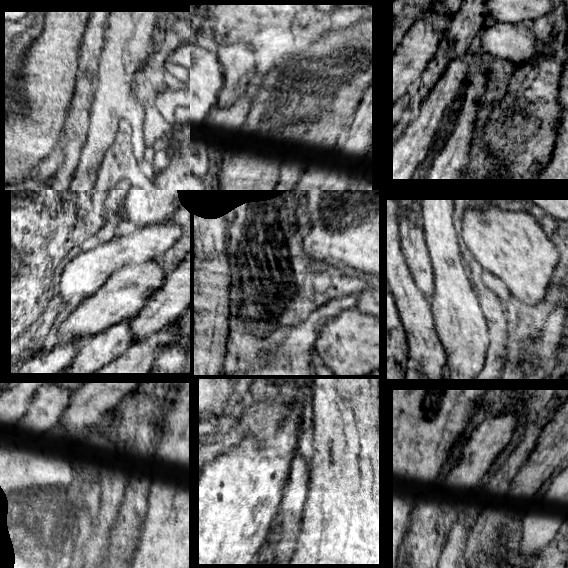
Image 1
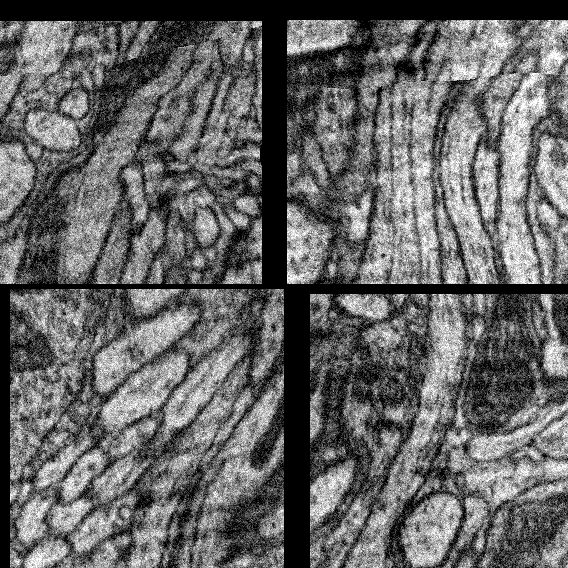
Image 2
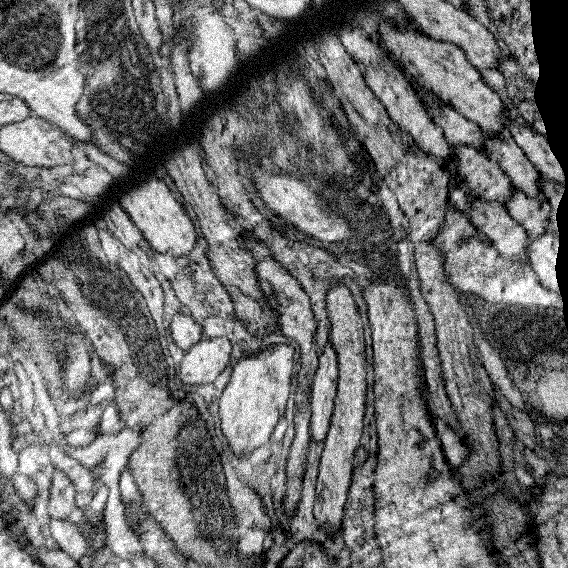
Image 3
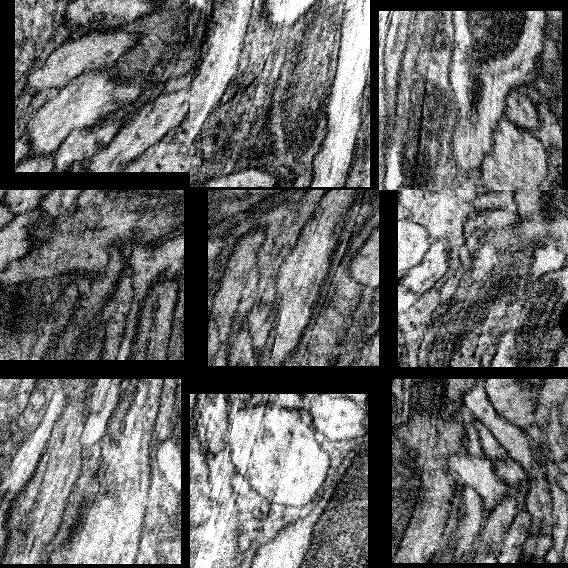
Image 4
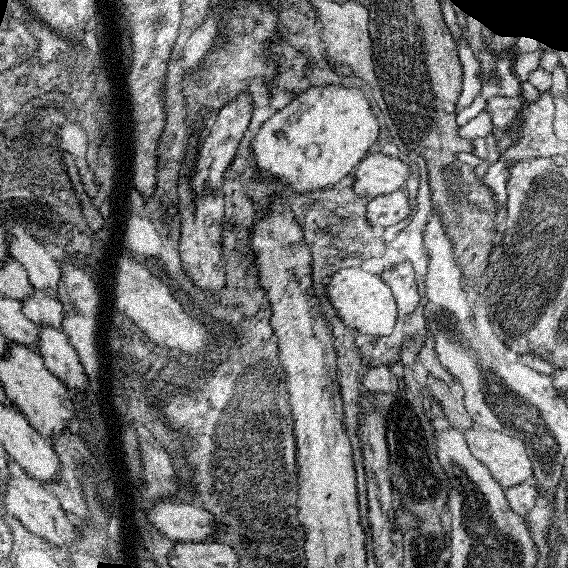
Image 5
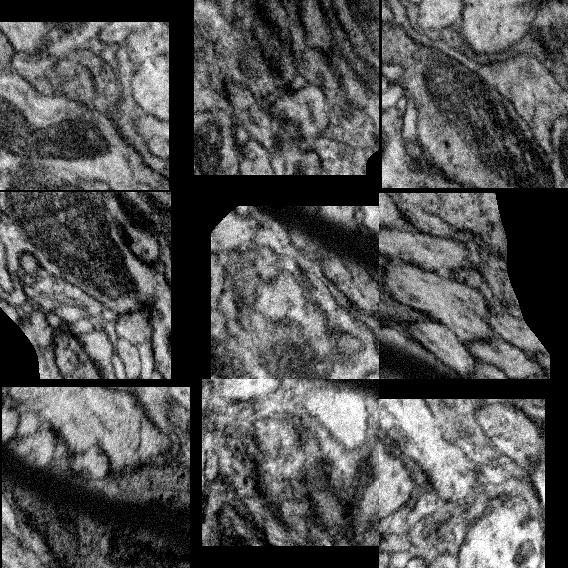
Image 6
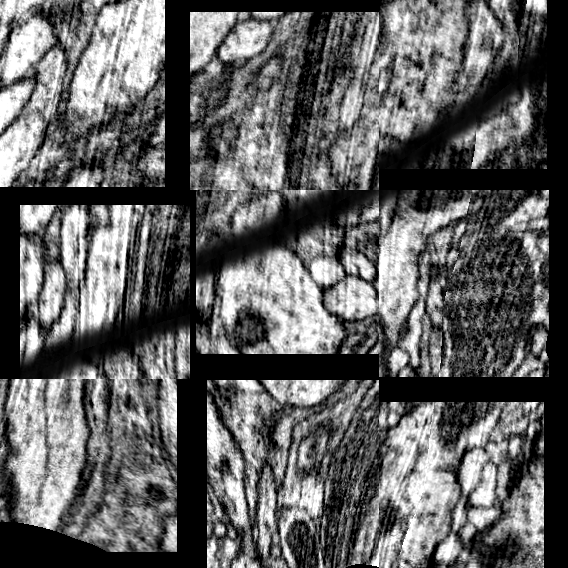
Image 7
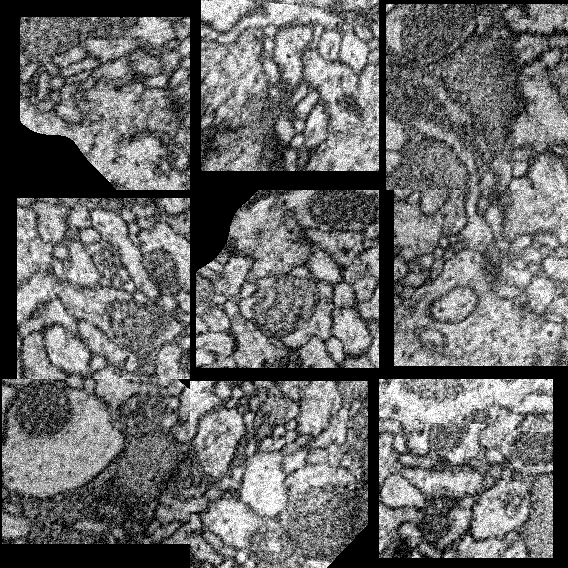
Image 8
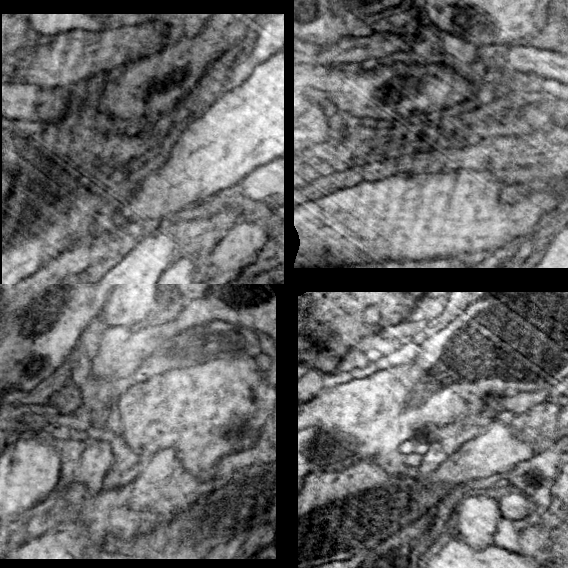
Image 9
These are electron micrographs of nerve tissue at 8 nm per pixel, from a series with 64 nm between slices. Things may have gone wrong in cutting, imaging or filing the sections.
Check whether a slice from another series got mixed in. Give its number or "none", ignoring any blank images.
8

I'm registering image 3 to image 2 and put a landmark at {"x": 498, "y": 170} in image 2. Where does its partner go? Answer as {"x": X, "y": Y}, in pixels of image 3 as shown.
{"x": 315, "y": 396}

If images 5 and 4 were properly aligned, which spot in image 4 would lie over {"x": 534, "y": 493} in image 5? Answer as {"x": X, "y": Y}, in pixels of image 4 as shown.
{"x": 530, "y": 113}

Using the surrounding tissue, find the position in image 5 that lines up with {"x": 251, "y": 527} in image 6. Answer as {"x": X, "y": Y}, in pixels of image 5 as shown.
{"x": 179, "y": 92}

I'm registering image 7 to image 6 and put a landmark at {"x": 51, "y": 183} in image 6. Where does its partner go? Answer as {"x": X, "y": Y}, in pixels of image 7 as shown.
{"x": 476, "y": 259}

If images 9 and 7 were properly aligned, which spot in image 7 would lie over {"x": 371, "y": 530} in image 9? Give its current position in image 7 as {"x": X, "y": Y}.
{"x": 351, "y": 446}

